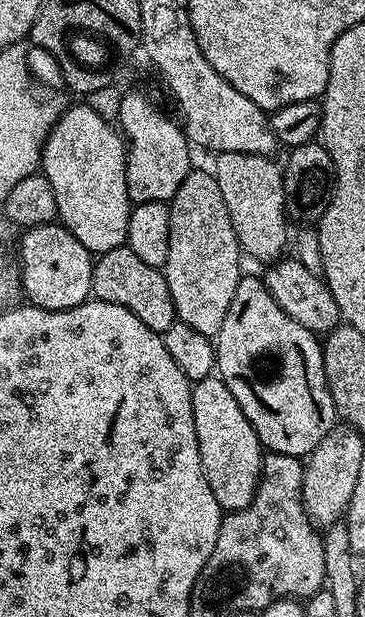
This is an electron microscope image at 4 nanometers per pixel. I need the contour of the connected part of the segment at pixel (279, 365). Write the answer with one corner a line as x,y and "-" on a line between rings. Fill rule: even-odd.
262,277
241,278
213,341
218,377
249,416
264,447
300,459
315,450
337,424
333,396
325,380
323,348
316,335
279,307

